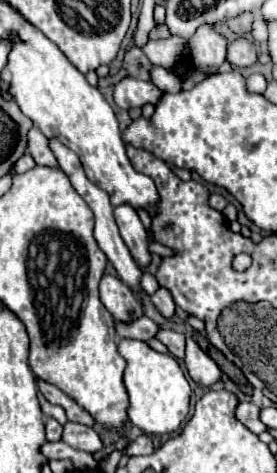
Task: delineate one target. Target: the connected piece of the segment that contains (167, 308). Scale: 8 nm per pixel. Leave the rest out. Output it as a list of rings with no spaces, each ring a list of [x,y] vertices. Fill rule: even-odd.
[[[158,287],[158,291],[154,295],[150,295],[150,301],[154,303],[154,307],[164,315],[164,317],[172,317],[174,315],[174,299],[170,295],[170,291],[166,287]]]

